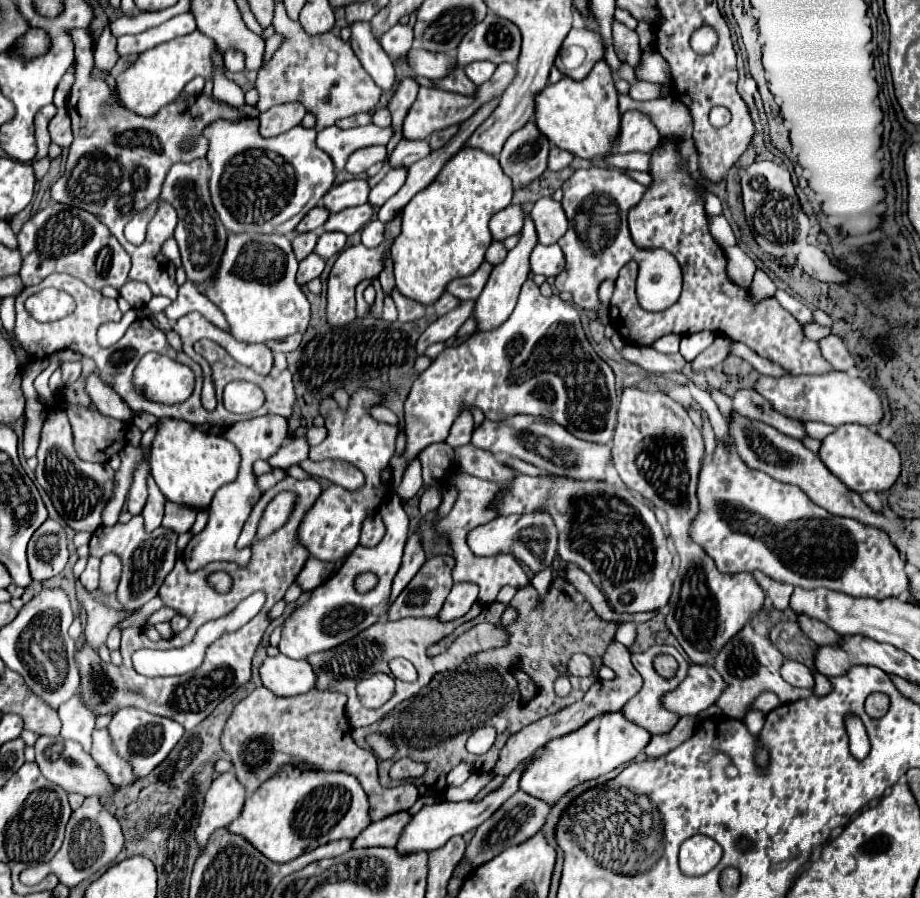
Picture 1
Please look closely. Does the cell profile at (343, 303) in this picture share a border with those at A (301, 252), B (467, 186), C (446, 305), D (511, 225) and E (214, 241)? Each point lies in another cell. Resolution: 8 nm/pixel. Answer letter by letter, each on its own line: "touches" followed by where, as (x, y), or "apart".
A: apart
B: touches (399, 231)
C: apart
D: apart
E: apart

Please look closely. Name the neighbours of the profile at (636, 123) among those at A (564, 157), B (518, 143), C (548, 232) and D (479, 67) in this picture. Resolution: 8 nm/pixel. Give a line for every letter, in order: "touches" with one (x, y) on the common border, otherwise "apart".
A: apart
B: apart
C: apart
D: apart

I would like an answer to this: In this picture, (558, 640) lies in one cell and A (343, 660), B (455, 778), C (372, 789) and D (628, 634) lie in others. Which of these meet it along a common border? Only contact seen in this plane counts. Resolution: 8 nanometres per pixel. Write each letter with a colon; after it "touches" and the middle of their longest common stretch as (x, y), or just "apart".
A: touches (391, 709)
B: touches (455, 766)
C: touches (379, 777)
D: touches (615, 630)

